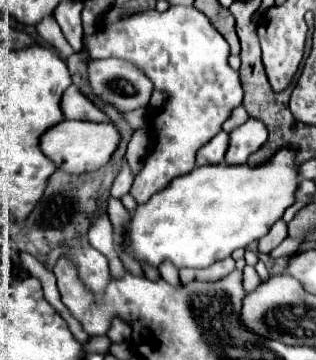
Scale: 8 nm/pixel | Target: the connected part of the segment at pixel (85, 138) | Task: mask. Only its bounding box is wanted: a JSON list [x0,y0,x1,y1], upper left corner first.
[42,121,120,175]

